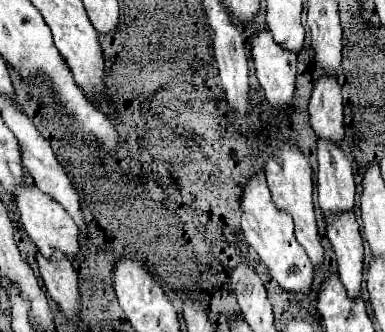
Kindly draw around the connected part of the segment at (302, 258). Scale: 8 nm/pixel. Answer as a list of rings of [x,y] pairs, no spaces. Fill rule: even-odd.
[[[262,171],[250,175],[250,179],[244,185],[242,197],[240,197],[240,207],[242,207],[242,231],[246,235],[246,241],[250,247],[258,253],[260,261],[268,265],[274,281],[278,281],[280,287],[292,293],[308,293],[312,285],[312,263],[308,261],[306,251],[300,247],[300,243],[294,237],[294,223],[288,213],[278,211],[270,189],[266,185],[266,177]]]

